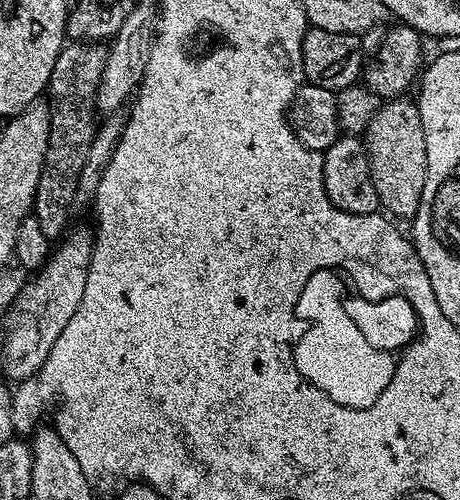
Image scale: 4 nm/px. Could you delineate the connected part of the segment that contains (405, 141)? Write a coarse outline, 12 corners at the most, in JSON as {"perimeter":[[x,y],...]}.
{"perimeter":[[382,102],[363,142],[378,204],[423,203],[427,141],[416,102]]}

